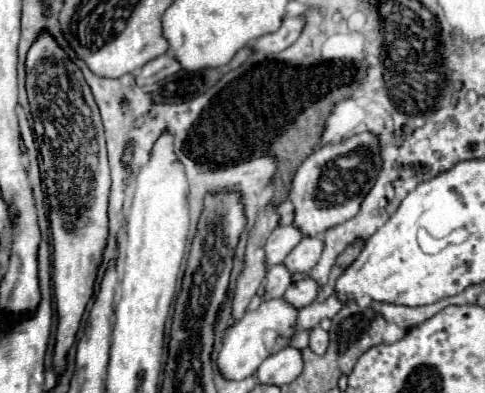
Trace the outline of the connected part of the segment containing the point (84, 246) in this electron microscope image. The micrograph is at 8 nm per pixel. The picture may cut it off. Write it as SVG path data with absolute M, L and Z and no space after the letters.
M41 30L31 44L25 68L33 130L43 156L45 186L51 206L53 292L59 316L53 364L55 372L61 374L65 368L67 350L75 340L81 316L93 294L93 282L107 242L107 196L111 178L97 102L83 78L83 72L49 30Z

